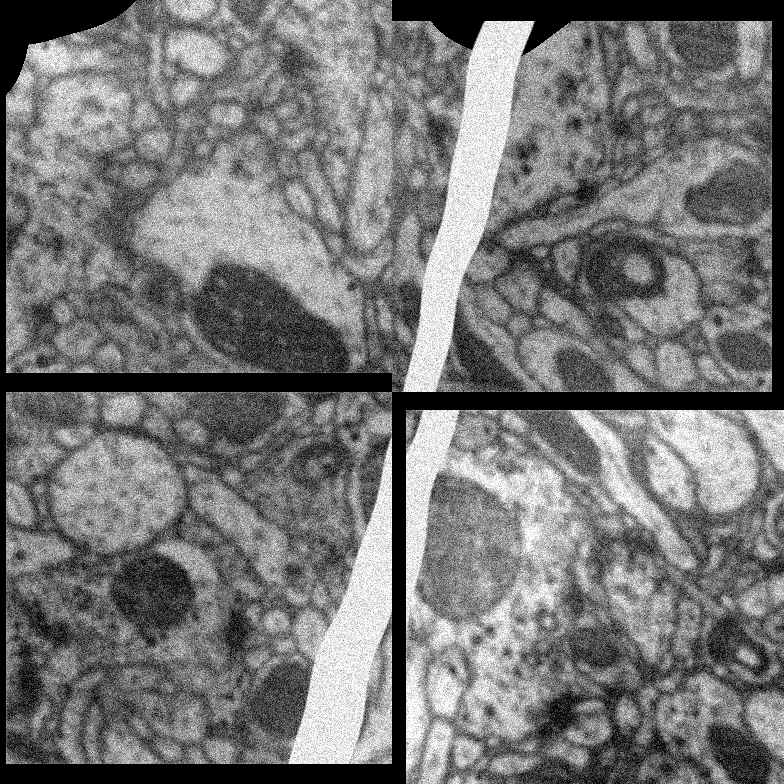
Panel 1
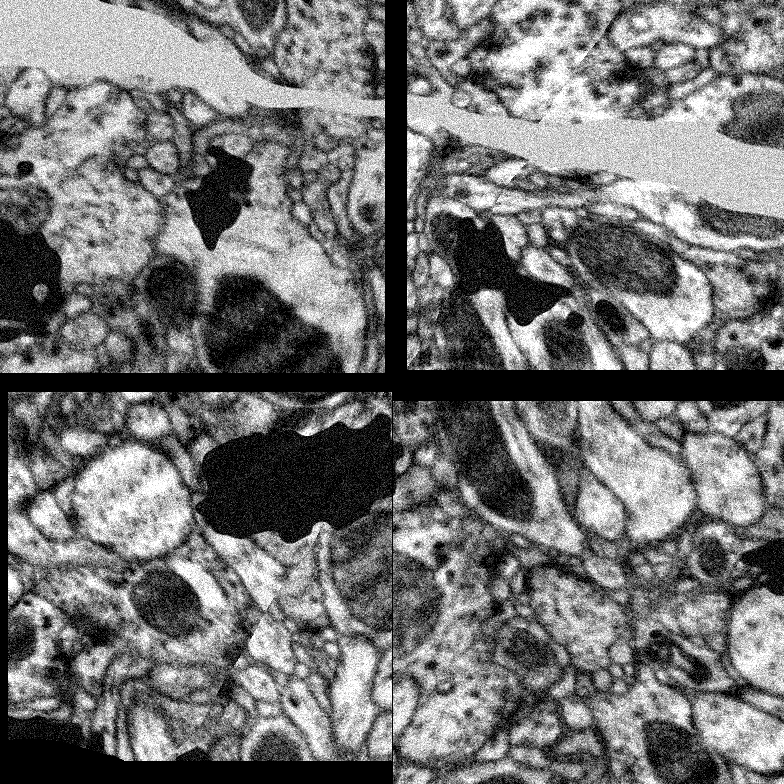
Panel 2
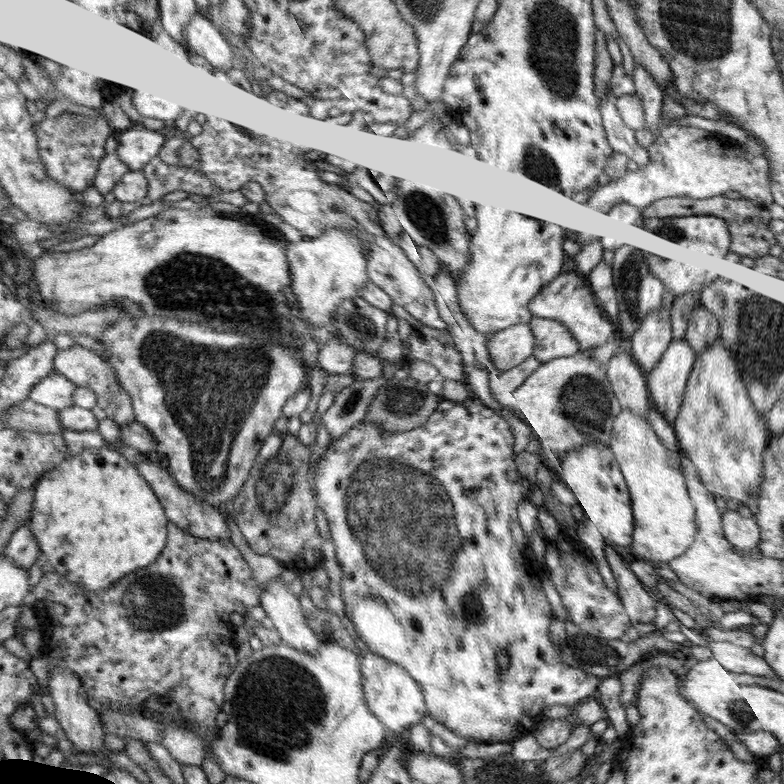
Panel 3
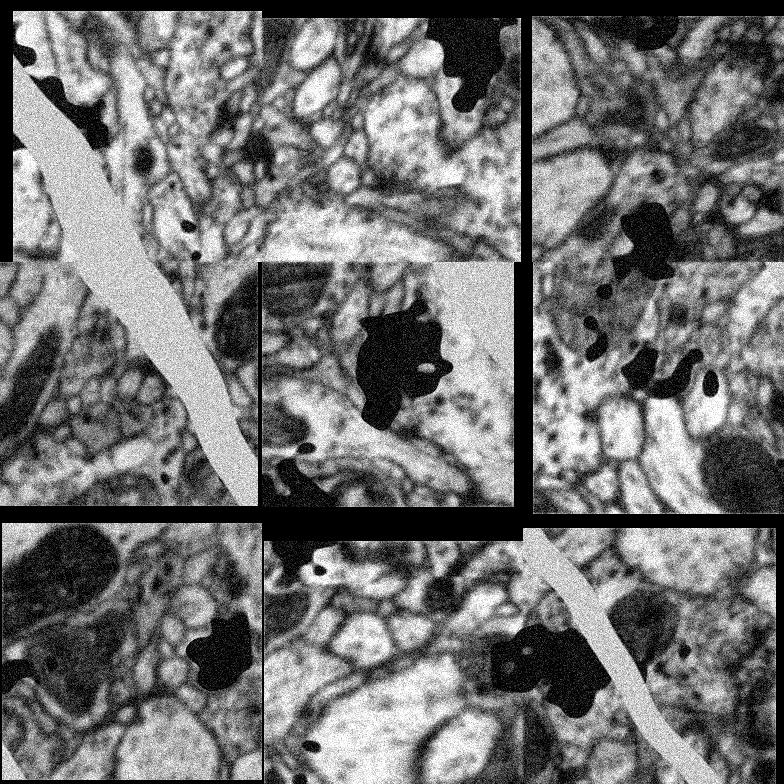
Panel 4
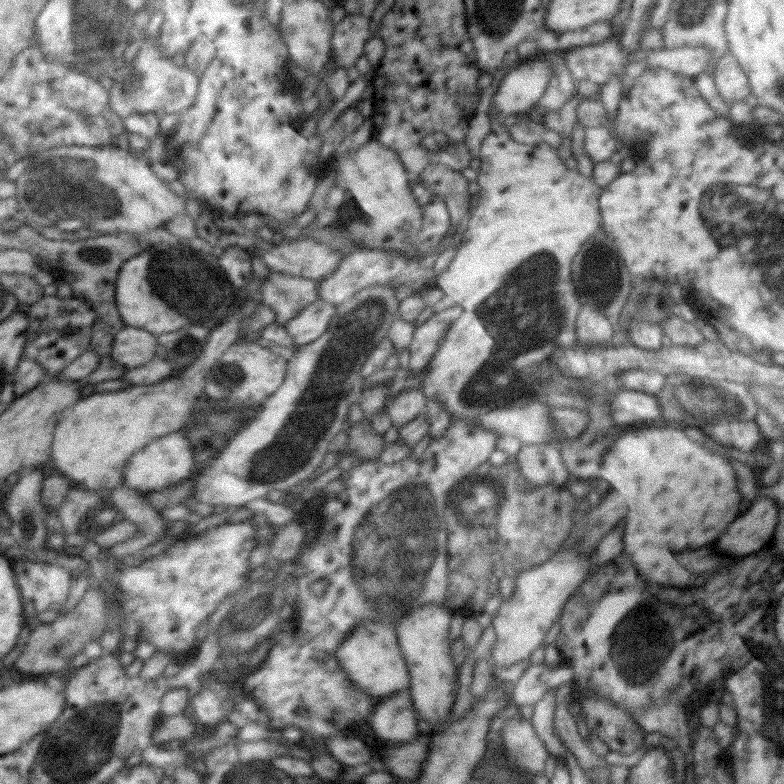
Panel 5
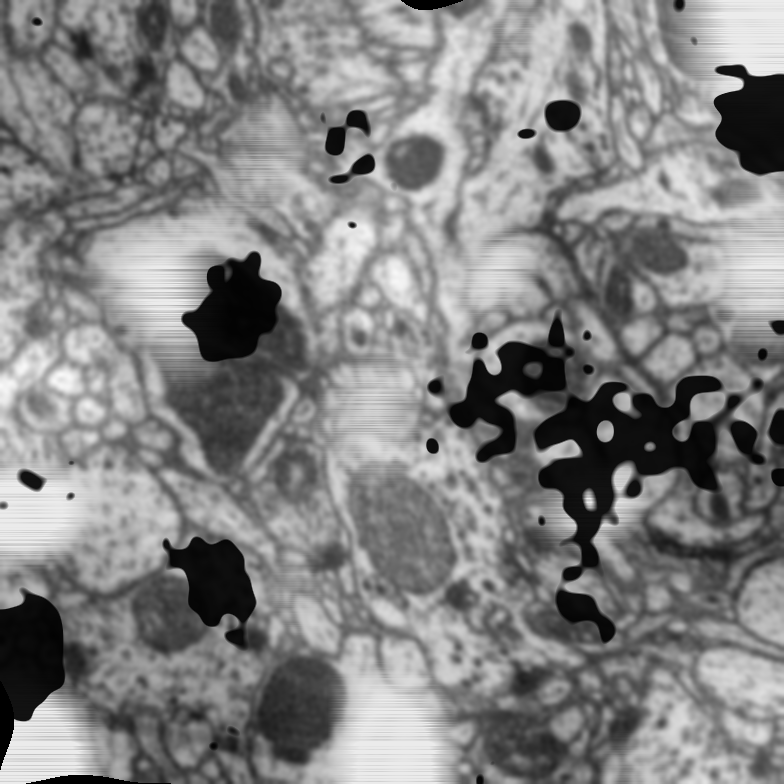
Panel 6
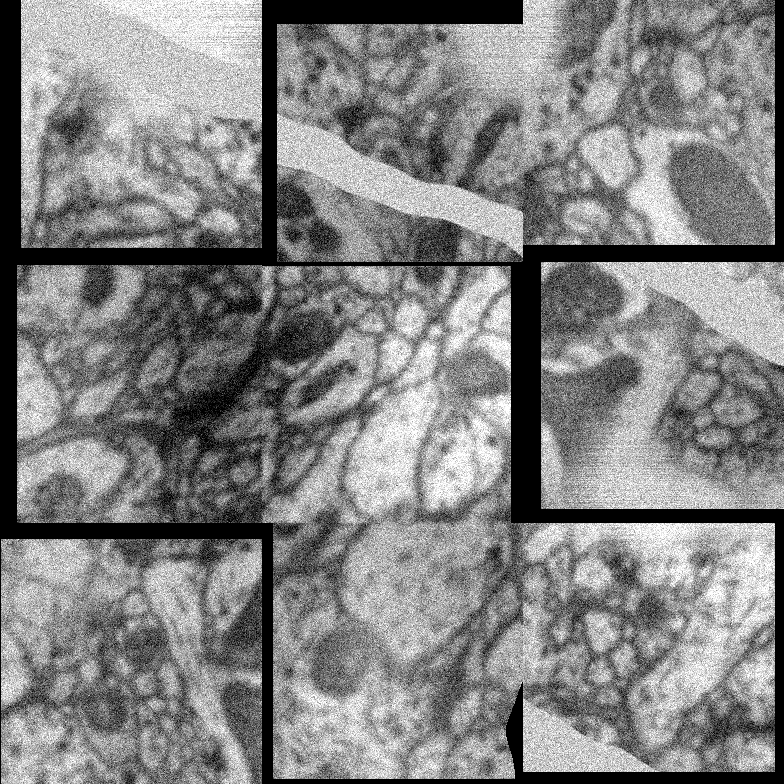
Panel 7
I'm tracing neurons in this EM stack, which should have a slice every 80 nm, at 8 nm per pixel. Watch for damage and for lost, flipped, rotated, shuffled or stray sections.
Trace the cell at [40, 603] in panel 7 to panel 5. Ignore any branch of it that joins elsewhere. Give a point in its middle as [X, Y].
[305, 329]

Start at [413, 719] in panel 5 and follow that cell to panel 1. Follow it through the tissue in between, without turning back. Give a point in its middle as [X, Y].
[434, 766]

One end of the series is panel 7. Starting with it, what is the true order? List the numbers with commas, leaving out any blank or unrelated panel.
7, 3, 6, 4, 1, 2, 5

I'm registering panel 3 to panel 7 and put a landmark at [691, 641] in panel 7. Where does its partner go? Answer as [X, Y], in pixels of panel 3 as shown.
[31, 156]

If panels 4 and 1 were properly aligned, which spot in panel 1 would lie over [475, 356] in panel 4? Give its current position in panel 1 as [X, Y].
[535, 103]

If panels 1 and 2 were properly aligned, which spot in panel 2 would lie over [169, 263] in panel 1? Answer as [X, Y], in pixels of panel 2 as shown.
[174, 265]

